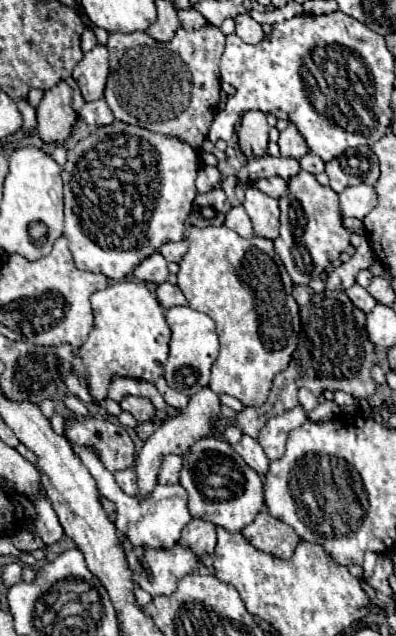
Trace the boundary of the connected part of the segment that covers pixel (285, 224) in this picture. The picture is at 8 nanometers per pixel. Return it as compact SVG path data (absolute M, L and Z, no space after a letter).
M297 174L289 180L289 198L281 198L281 236L275 240L275 250L281 256L291 280L295 284L309 284L309 280L319 278L325 268L341 256L343 250L349 246L349 230L341 224L341 214L337 210L337 194L329 190L329 186L321 186L313 174Z

